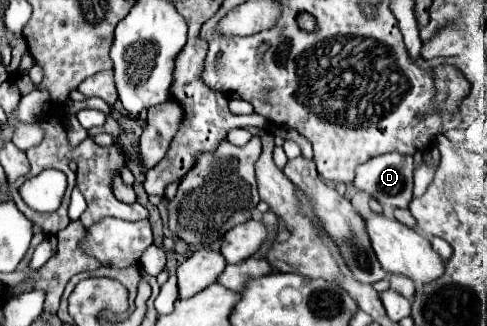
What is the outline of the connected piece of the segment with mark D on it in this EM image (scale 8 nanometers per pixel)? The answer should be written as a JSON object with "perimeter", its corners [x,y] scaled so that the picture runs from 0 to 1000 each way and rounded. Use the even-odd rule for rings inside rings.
{"perimeter":[[[776,475],[731,518],[727,574],[784,629],[838,641],[846,617],[846,525],[850,494],[842,475]]]}

